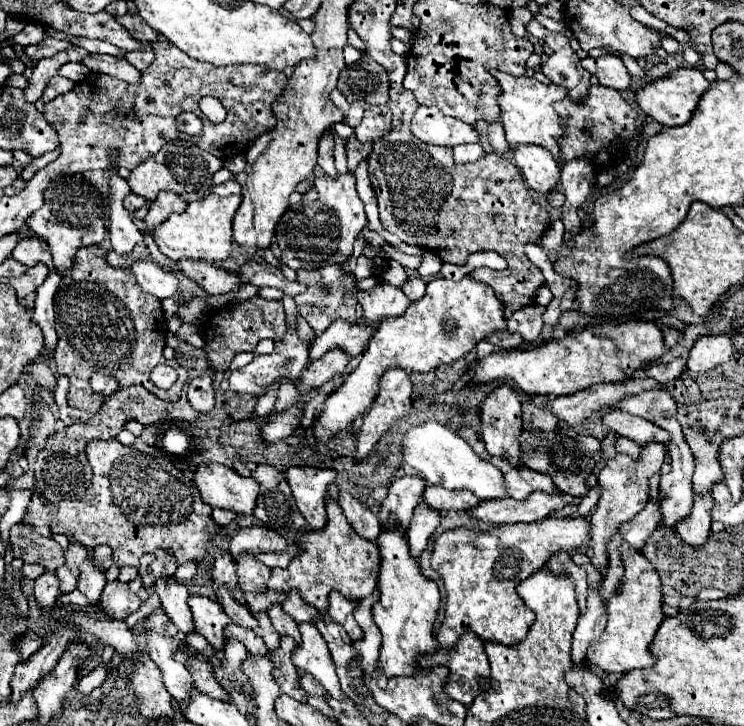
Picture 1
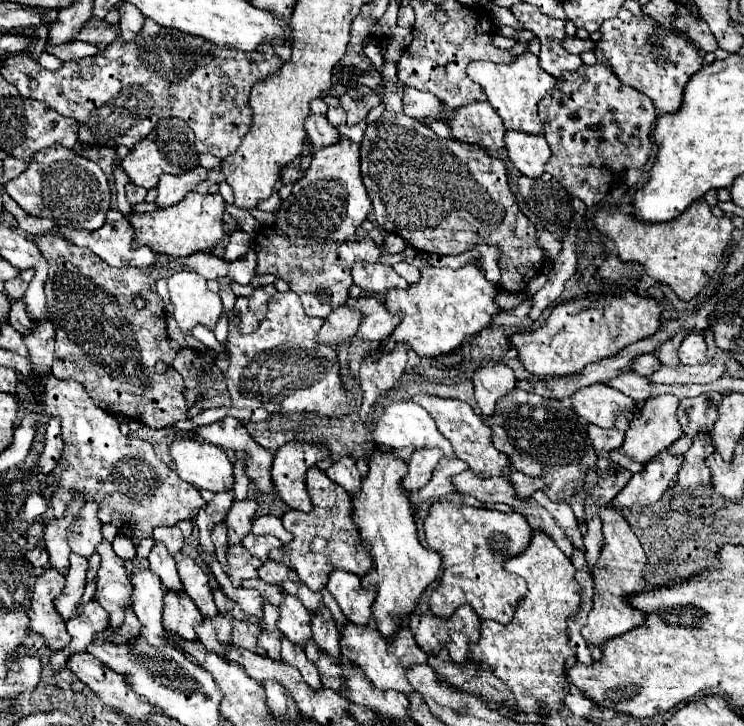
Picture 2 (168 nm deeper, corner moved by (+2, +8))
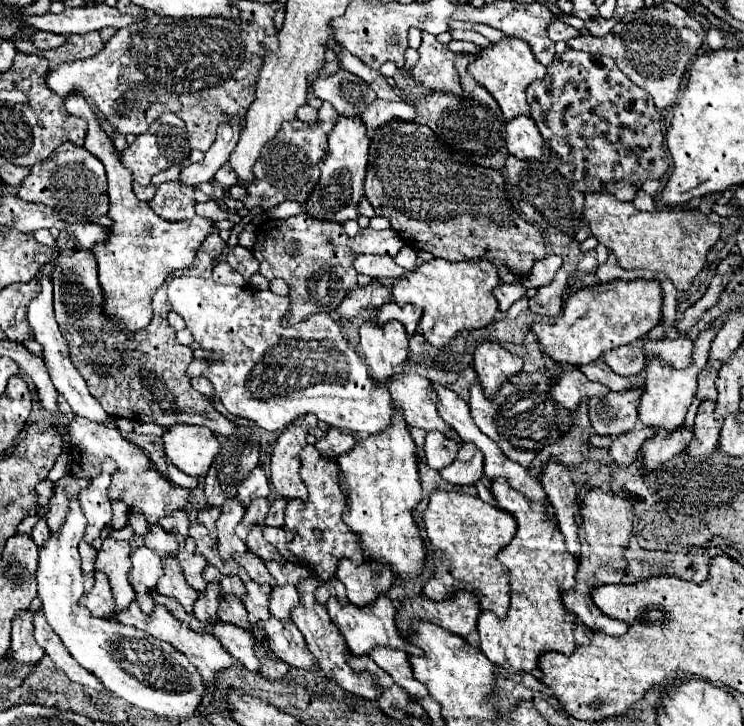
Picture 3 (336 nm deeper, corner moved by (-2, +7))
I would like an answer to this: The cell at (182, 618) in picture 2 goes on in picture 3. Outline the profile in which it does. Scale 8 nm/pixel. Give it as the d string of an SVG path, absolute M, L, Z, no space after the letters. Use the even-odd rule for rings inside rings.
M173 555L163 559L163 577L157 583L157 591L161 595L177 599L187 613L193 613L193 603L197 599L197 591L187 585L181 567Z

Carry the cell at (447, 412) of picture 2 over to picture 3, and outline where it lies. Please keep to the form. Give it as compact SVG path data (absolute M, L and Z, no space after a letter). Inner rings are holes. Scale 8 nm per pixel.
M397 373L387 381L391 401L395 407L403 409L403 417L407 425L419 427L425 431L441 431L449 439L455 439L459 445L463 443L457 431L449 427L437 413L437 395L431 389L429 379L417 373Z

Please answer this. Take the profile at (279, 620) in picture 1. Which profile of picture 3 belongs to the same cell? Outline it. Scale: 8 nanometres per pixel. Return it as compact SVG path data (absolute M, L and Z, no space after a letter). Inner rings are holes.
M251 551L237 553L237 555L233 555L233 559L235 559L241 567L245 567L245 571L249 573L249 577L251 577L253 581L257 581L259 585L263 585L263 583L267 583L267 585L271 585L271 587L275 585L275 579L267 573L263 561L261 561L255 553L251 553Z

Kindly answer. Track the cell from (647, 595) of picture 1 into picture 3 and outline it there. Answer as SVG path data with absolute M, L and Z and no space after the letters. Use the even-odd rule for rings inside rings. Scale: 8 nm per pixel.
M591 487L585 491L583 497L577 497L577 505L579 505L581 521L583 521L579 527L579 541L581 541L579 571L575 577L577 579L575 587L569 591L563 591L563 603L571 613L579 615L579 619L591 631L603 631L607 635L623 635L627 633L627 623L603 615L591 601L591 589L603 583L623 583L625 565L627 565L623 553L629 541L631 523L633 523L631 503L611 491L603 491L601 487Z

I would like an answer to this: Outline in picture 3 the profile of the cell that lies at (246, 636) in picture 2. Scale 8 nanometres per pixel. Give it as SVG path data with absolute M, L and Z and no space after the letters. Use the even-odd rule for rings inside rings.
M221 595L217 615L219 615L219 619L225 621L225 623L233 623L233 625L239 625L239 627L251 631L251 623L247 621L247 609L245 609L243 603L241 603L237 597L233 597L233 595Z

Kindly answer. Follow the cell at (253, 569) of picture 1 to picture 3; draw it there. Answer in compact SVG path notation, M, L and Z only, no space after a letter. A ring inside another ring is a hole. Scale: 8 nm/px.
M257 465L251 471L251 475L245 477L243 483L239 483L237 495L243 501L243 505L249 505L255 497L267 497L269 495L269 481L267 481L265 469L261 465Z

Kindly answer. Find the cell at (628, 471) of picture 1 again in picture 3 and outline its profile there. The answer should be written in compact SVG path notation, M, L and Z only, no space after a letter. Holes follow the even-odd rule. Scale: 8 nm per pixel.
M719 317L717 321L713 321L713 325L709 329L705 329L697 335L697 339L693 341L695 343L695 355L693 355L693 361L687 369L679 371L679 369L667 367L665 363L649 363L645 367L647 383L645 383L645 393L641 395L641 403L639 403L639 421L643 425L653 425L655 431L659 431L659 429L673 431L673 429L683 425L683 419L685 419L687 409L691 405L691 399L697 391L697 373L705 367L705 363L709 359L711 341L715 339L715 335L723 323L725 323L725 317Z

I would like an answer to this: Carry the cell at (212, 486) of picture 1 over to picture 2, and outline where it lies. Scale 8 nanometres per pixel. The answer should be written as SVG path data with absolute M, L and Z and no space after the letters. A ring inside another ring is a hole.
M175 440L169 452L177 464L175 472L191 486L211 492L233 488L233 464L221 448L201 440Z

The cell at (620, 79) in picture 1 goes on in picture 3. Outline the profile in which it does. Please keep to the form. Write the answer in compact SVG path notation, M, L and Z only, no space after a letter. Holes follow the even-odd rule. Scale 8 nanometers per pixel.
M557 17L555 23L551 23L551 27L547 27L547 35L551 41L567 41L571 37L579 37L579 31L573 29L571 25L567 25L561 17Z

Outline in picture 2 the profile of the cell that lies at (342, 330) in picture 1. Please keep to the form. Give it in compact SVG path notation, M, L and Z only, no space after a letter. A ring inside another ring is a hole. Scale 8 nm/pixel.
M363 296L363 298L349 298L345 306L351 306L353 310L361 312L361 324L357 330L357 338L367 342L383 342L391 336L393 328L399 322L399 314L387 312L385 304L375 296Z

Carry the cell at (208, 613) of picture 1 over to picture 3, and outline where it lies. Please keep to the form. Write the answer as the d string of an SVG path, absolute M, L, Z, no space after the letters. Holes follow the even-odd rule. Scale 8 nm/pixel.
M183 537L183 539L179 541L177 561L179 561L181 569L183 569L183 575L185 575L187 583L189 583L193 589L197 589L197 591L205 589L207 583L205 583L205 579L203 579L201 573L203 573L203 567L207 565L207 561L205 561L203 555L197 555L197 553L195 553L195 541L193 541L191 537Z

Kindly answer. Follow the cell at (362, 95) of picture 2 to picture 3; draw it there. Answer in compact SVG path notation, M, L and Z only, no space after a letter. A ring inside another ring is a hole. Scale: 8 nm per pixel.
M339 69L329 77L317 77L311 83L311 89L315 97L331 103L339 115L361 115L375 99L375 91L345 69Z

